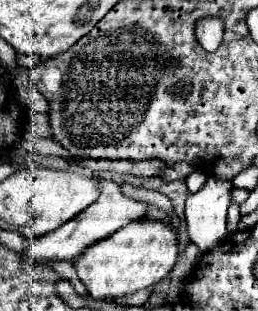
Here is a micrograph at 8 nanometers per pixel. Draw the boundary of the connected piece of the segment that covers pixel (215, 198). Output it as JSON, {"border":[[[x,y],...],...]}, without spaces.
{"border":[[[211,179],[205,187],[189,195],[185,205],[185,221],[191,241],[199,247],[201,253],[213,251],[227,237],[227,207],[229,207],[229,189],[233,183],[225,179]]]}

